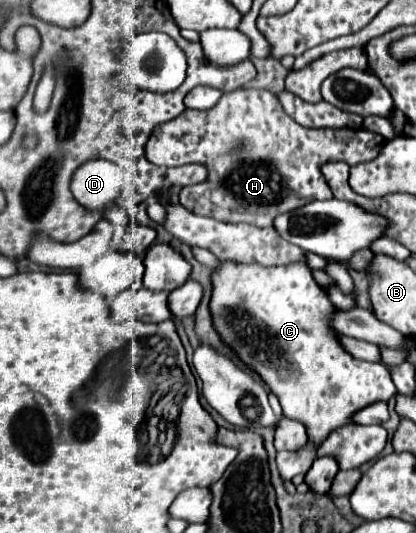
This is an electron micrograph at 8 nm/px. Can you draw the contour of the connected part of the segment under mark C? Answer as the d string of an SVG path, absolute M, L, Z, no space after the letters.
M222 261L222 265L212 271L210 279L210 315L222 343L228 345L242 359L242 363L246 363L246 367L254 369L264 379L270 391L278 397L284 415L300 421L306 427L312 443L322 445L330 431L352 423L352 417L360 409L378 401L388 401L396 393L386 365L354 359L348 351L338 347L338 339L334 339L338 333L332 327L336 307L326 299L326 293L318 287L306 263L262 267L260 263L244 265Z

